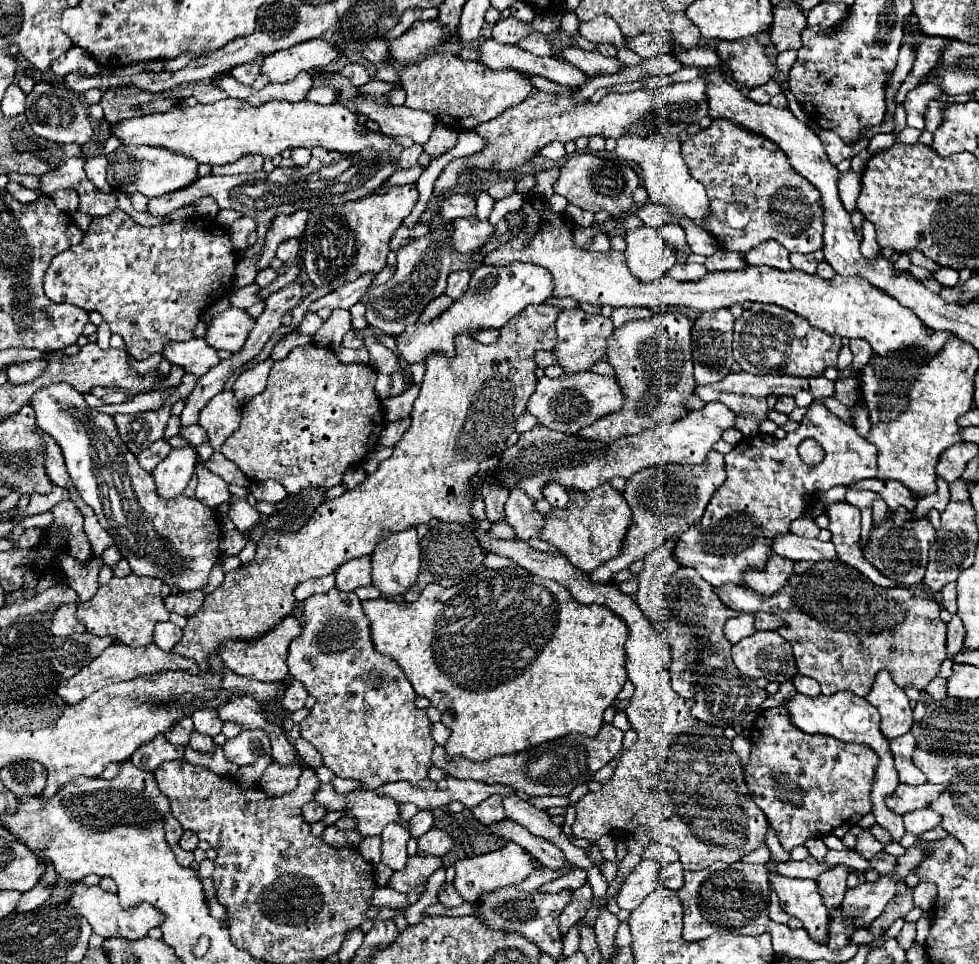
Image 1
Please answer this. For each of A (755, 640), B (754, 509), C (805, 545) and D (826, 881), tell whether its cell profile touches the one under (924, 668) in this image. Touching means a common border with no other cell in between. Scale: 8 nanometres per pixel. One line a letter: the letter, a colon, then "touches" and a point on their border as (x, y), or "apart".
A: touches (791, 649)
B: touches (727, 583)
C: touches (824, 560)
D: apart

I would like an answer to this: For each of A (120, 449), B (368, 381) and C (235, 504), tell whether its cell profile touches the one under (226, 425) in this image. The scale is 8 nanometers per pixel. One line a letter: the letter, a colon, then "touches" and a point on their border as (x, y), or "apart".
A: apart
B: touches (235, 430)
C: apart

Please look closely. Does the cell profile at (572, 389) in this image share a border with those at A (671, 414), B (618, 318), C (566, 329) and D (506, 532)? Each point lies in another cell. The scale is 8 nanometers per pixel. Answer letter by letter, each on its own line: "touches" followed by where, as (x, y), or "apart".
A: touches (609, 412)
B: apart
C: touches (577, 372)
D: apart

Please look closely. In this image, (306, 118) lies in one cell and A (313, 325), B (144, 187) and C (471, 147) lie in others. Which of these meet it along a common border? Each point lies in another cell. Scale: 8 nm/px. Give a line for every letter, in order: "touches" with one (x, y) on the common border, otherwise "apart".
A: apart
B: touches (164, 148)
C: apart

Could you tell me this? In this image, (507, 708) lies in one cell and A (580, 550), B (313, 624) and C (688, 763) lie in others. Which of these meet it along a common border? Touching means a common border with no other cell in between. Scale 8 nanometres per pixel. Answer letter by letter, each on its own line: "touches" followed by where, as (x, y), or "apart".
A: apart
B: touches (385, 654)
C: touches (587, 605)

